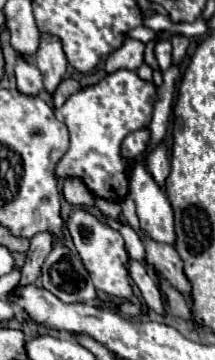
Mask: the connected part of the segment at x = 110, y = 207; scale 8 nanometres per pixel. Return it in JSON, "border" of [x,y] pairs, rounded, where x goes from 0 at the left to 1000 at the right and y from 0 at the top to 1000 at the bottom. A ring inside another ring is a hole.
{"border":[[[447,553],[447,575],[484,592],[484,597],[502,597],[502,603],[549,603],[558,597],[558,569],[549,564],[530,564],[530,558],[493,558],[493,553]]]}

